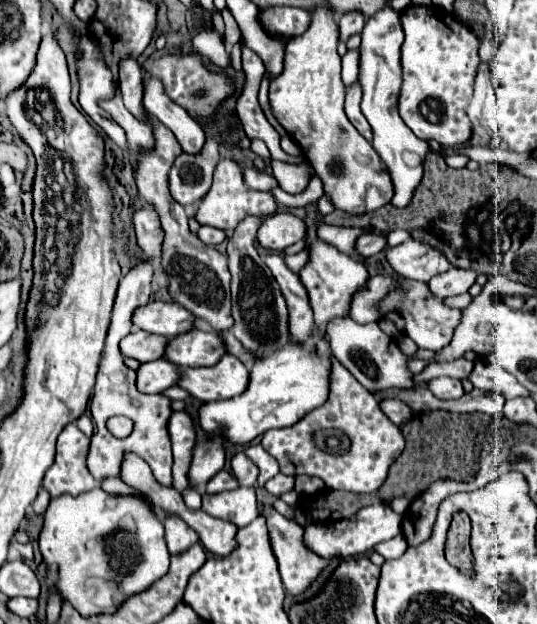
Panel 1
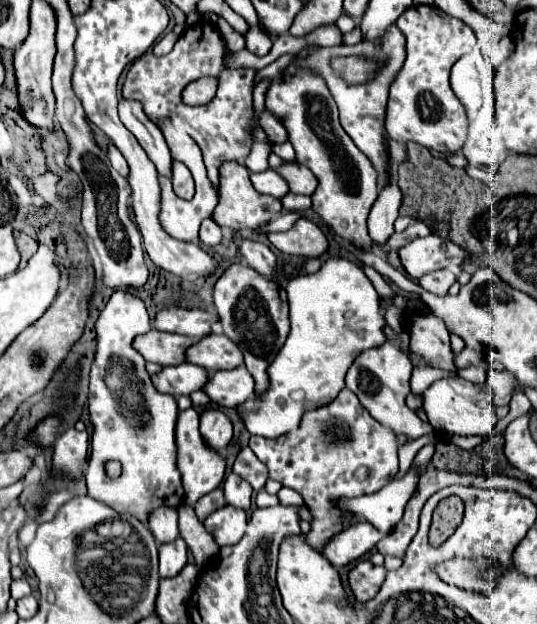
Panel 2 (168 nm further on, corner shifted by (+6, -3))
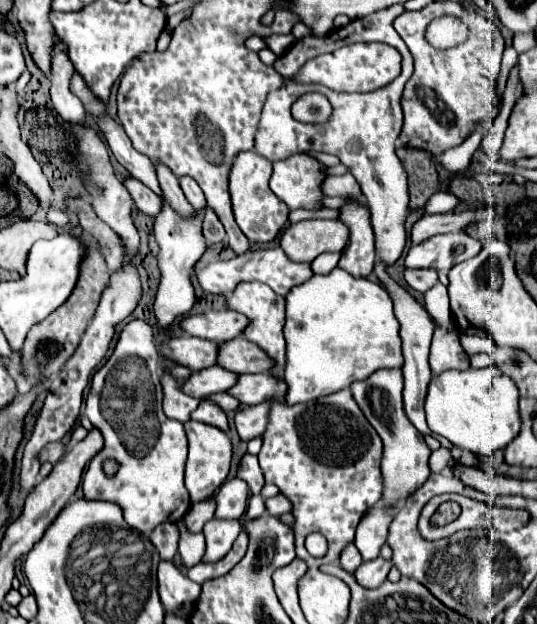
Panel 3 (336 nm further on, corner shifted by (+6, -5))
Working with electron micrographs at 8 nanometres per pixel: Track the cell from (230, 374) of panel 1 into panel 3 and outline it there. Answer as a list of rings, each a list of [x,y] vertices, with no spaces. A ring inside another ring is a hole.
[[[257,373],[257,375],[239,375],[237,383],[227,391],[235,399],[239,399],[241,405],[255,405],[265,401],[267,397],[283,399],[285,395],[285,381],[271,379],[271,375]]]

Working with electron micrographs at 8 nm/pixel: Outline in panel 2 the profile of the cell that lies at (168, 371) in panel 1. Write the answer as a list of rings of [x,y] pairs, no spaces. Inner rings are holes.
[[[183,363],[177,367],[163,367],[161,373],[153,375],[153,385],[161,393],[169,393],[173,397],[191,395],[193,391],[203,389],[207,381],[209,381],[207,369],[193,363]]]

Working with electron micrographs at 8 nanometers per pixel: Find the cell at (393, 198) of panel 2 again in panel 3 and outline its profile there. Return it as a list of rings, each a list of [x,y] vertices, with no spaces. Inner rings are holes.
[[[383,261],[375,263],[373,273],[379,277],[379,281],[383,283],[383,287],[387,289],[387,293],[393,299],[393,307],[395,307],[395,317],[401,323],[401,341],[403,341],[403,377],[405,377],[405,389],[403,389],[403,403],[405,403],[405,413],[409,417],[409,421],[421,431],[427,433],[427,423],[425,423],[425,411],[423,411],[423,401],[427,395],[427,385],[431,381],[431,369],[427,363],[427,355],[429,355],[429,345],[431,345],[431,337],[433,337],[433,329],[435,323],[431,319],[431,315],[427,313],[427,309],[403,287],[399,287],[393,277],[387,273],[387,265],[383,265]]]

